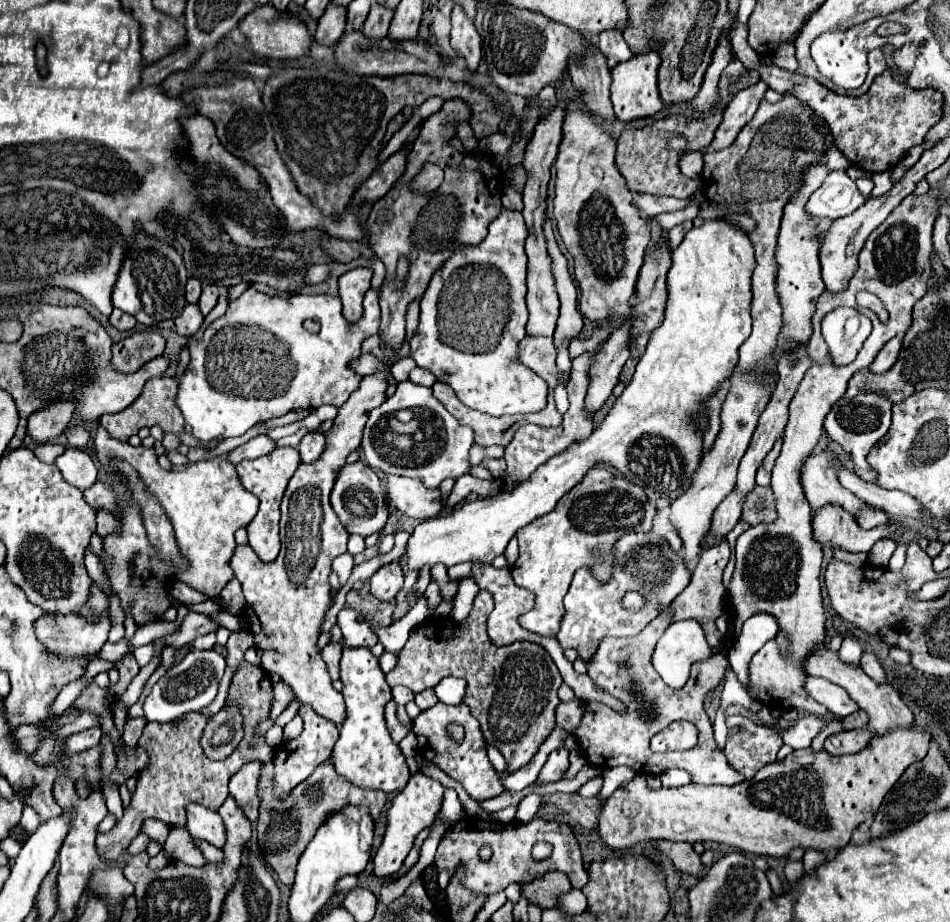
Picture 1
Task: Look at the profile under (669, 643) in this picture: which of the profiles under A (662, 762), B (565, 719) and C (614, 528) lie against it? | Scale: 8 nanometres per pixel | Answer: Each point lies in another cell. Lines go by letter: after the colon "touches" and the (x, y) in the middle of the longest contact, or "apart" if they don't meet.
A: touches (661, 676)
B: apart
C: apart

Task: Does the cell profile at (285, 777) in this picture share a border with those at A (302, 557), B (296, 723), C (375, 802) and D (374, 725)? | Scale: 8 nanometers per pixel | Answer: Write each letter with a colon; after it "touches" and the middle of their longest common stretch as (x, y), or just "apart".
A: touches (320, 716)
B: touches (301, 730)
C: touches (297, 784)
D: touches (335, 742)

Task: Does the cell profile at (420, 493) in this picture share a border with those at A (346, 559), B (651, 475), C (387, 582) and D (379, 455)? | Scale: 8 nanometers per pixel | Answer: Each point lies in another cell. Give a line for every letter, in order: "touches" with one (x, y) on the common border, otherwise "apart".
A: apart
B: touches (430, 517)
C: apart
D: touches (412, 477)

